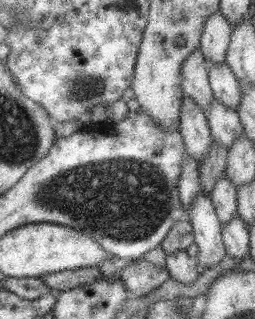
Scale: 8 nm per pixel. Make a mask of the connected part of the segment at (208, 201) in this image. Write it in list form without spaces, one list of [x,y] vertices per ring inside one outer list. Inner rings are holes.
[[[203,190],[197,194],[197,197],[192,202],[189,222],[194,229],[194,244],[198,246],[199,250],[197,254],[199,270],[203,273],[205,269],[217,267],[223,261],[226,252],[222,238],[222,223],[217,217],[212,199]]]

